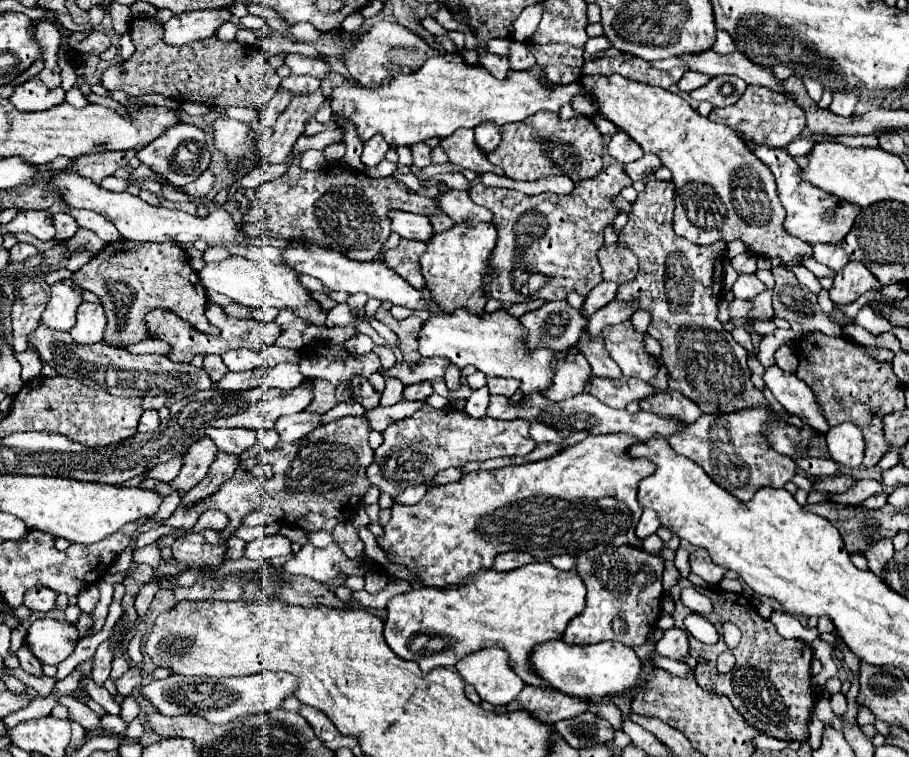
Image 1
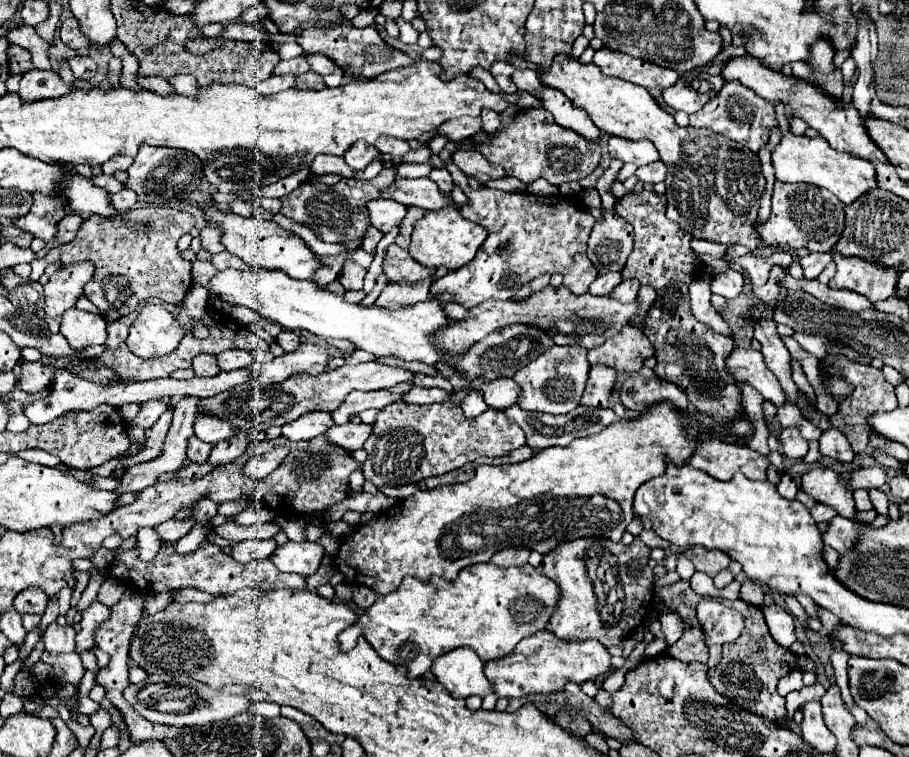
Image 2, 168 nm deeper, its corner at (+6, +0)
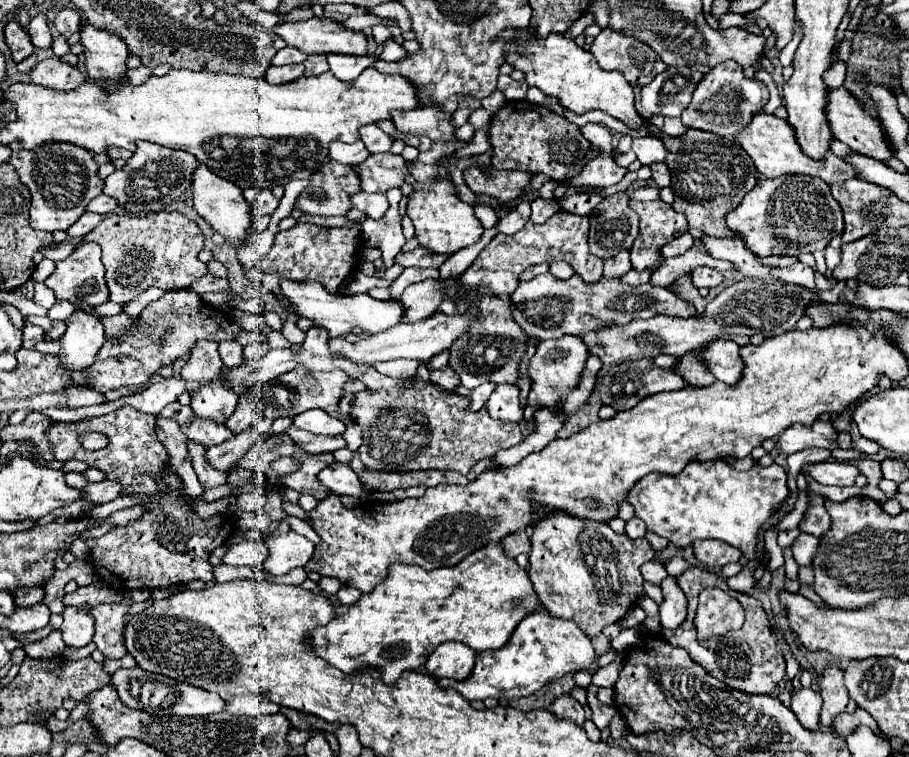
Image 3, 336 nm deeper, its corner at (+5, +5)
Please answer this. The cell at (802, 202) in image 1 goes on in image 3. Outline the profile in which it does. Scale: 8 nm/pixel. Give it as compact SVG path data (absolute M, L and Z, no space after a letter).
M807 174L779 176L773 180L757 180L757 186L739 202L735 210L725 216L727 228L741 236L745 248L757 256L799 256L801 252L825 250L825 246L843 232L843 212L833 200L827 182Z

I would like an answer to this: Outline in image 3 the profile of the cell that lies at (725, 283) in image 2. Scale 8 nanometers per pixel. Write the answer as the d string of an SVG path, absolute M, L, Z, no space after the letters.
M701 266L701 268L691 270L689 276L691 276L691 284L695 288L703 288L703 286L713 288L713 286L719 286L723 282L721 272L715 270L715 268L707 268L707 266Z

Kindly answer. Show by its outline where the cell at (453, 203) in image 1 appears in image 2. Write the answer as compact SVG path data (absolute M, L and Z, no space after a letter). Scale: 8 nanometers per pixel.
M428 177L420 179L400 179L382 191L382 197L396 199L402 205L416 205L428 211L438 211L442 207L458 207L456 201L440 191L440 187Z

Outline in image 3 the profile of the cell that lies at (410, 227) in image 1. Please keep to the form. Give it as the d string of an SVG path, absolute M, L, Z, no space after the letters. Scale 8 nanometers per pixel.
M355 192L355 194L349 196L349 200L351 200L351 204L353 204L357 210L361 210L365 216L375 218L375 220L381 218L381 216L387 212L387 208L389 208L389 202L387 202L385 194Z

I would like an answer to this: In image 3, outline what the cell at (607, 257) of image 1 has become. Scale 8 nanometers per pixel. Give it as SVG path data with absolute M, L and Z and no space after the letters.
M627 192L613 194L589 214L589 248L601 260L629 250L639 234L639 216L629 208Z

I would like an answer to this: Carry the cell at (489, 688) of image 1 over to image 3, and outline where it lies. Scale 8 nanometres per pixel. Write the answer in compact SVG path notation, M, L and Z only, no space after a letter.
M441 644L429 654L425 668L435 678L451 678L451 680L465 680L473 670L475 654L465 644Z

